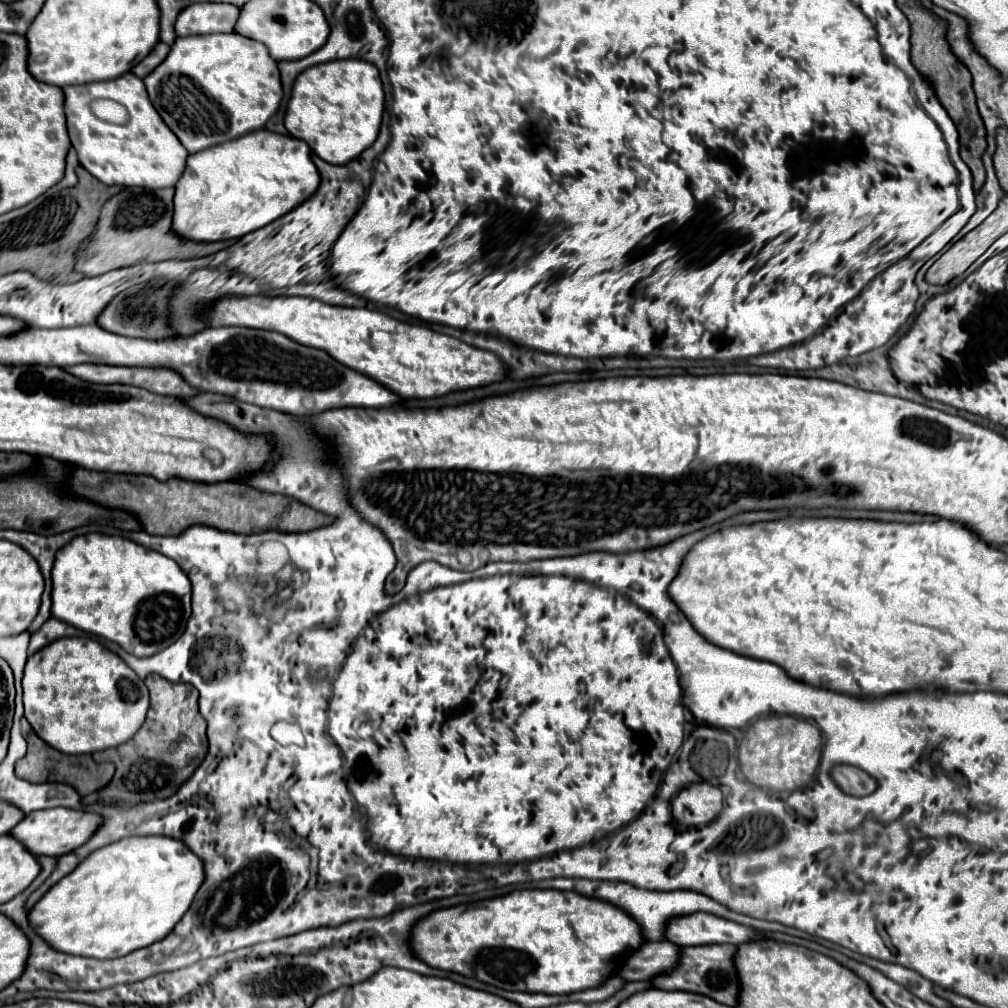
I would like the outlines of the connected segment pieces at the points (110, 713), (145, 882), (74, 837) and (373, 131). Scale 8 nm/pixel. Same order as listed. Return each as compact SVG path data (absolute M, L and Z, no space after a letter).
M63 637L27 659L23 673L23 703L27 721L47 745L67 755L91 755L133 739L149 711L149 689L119 655L107 651L99 641L87 637Z
M125 837L93 851L69 875L55 883L27 913L37 935L59 953L91 959L115 959L161 941L189 909L203 883L203 863L181 841L169 837Z
M55 807L55 809L43 809L43 811L33 811L33 813L25 815L11 829L9 835L13 839L21 841L21 845L25 845L25 849L29 849L29 853L33 853L35 857L39 857L39 855L61 857L61 855L71 853L73 849L81 847L93 835L93 831L99 827L99 823L101 823L101 819L97 815L75 811L75 809L65 809L65 807Z
M341 59L313 65L295 79L291 99L287 105L285 127L295 139L305 141L323 161L331 165L345 165L373 145L373 141L379 135L381 117L383 117L383 85L377 67L361 59Z

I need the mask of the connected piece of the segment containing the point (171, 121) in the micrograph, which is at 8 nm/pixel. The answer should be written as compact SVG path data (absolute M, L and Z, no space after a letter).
M237 33L175 39L165 61L143 83L155 111L189 153L263 129L283 97L279 69L267 47Z

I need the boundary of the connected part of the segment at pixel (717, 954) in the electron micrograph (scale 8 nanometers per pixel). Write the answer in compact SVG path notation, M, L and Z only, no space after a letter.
M701 945L701 947L683 947L681 949L681 965L667 975L655 977L653 985L665 991L689 991L715 999L717 1003L737 1007L741 995L741 983L735 967L737 947L733 945Z

